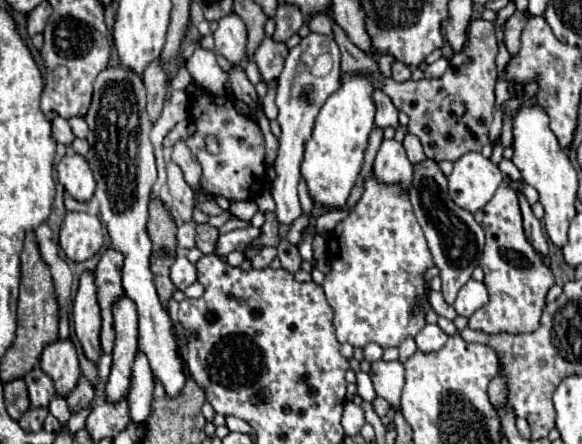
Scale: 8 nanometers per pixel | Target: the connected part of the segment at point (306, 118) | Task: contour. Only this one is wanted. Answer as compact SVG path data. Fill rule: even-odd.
M310 33L294 49L290 49L284 71L282 71L278 87L276 87L278 123L282 127L282 135L278 138L278 157L274 161L276 179L272 181L272 197L276 201L276 217L284 225L292 223L294 219L298 219L302 215L302 207L298 201L298 181L300 181L300 163L302 163L302 155L304 155L304 145L312 135L314 119L316 119L322 103L326 103L326 99L334 91L338 91L340 85L342 85L340 49L332 37ZM318 69L328 69L328 71L324 73Z

